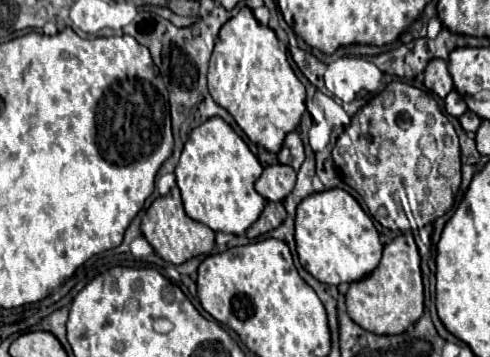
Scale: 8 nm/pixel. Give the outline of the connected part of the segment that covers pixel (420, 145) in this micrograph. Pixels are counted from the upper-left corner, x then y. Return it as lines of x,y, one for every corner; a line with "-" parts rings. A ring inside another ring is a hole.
394,81
382,93
378,93
366,107
362,107
354,117
350,127
340,135
332,150
332,158
338,175
342,181
352,187
368,207
368,213
386,229
398,231
396,219
400,217
400,203
413,231
430,224
454,207
454,197
461,185
461,150
458,145
458,135
452,123
444,117
434,97
426,91
410,87
406,83
-
426,157
432,165
426,177
418,175
418,159

